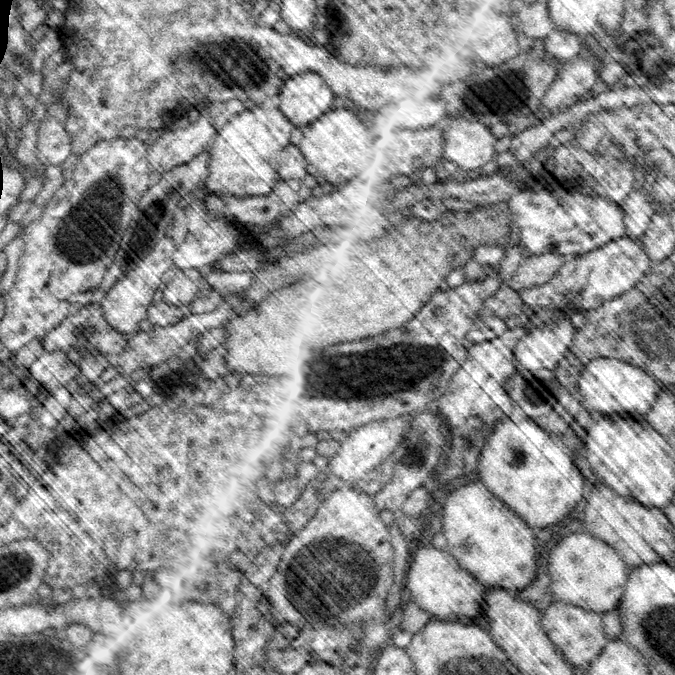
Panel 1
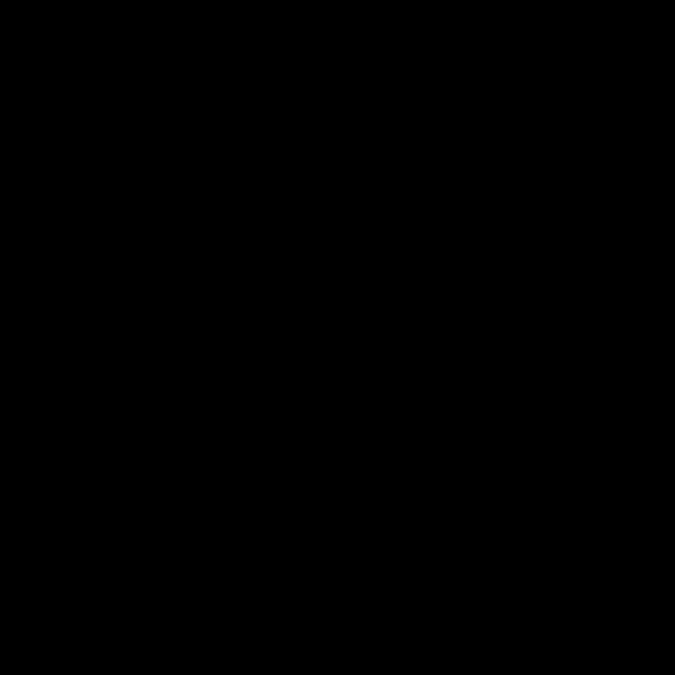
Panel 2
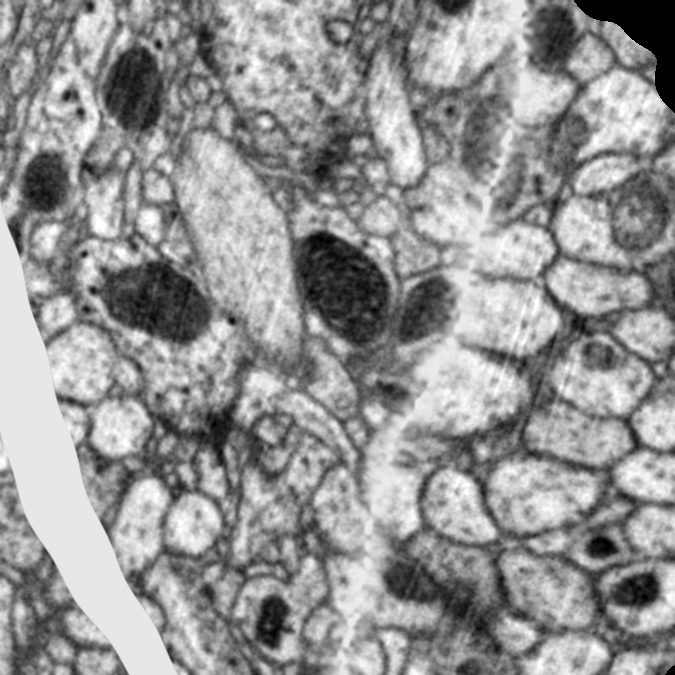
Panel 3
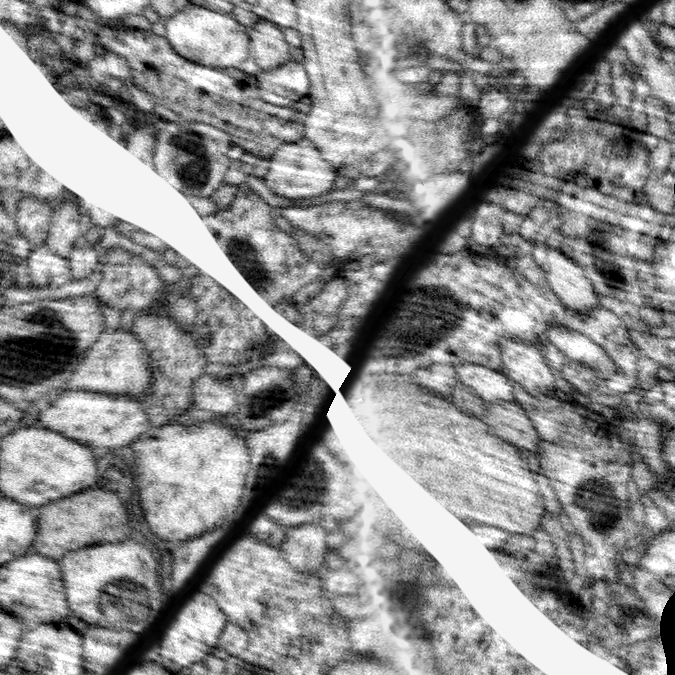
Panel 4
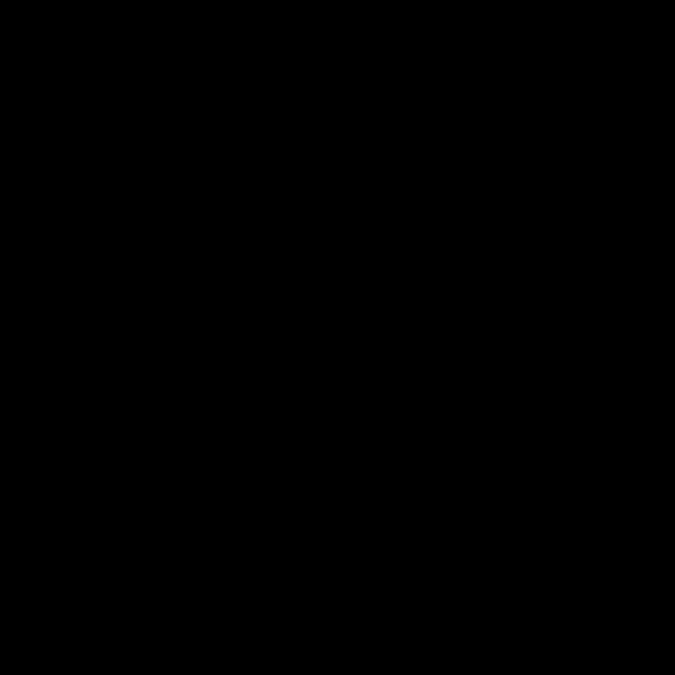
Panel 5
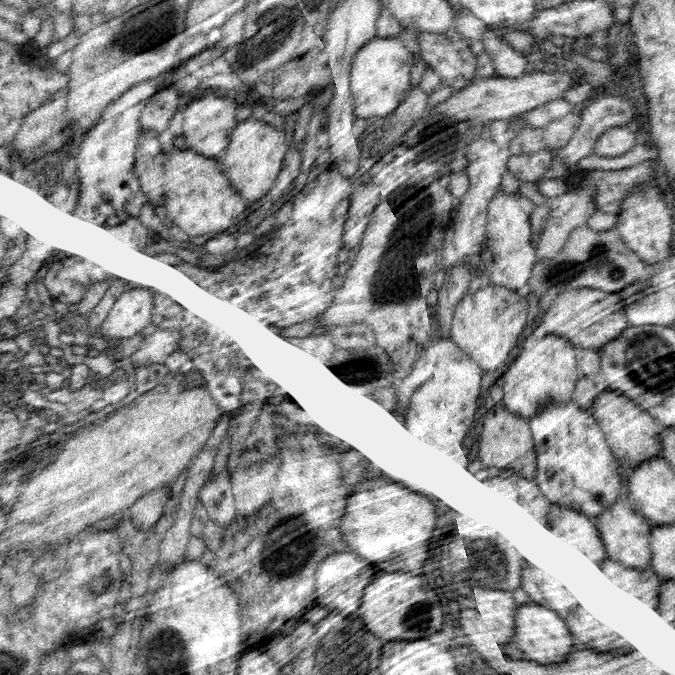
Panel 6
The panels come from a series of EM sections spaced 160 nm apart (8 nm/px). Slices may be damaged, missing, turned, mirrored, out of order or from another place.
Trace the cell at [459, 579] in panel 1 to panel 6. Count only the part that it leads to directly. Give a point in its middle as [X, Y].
[342, 578]

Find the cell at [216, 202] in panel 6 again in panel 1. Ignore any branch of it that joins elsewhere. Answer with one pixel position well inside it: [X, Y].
[245, 153]

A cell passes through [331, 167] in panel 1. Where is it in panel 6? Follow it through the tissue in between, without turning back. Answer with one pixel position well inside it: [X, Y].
[254, 159]

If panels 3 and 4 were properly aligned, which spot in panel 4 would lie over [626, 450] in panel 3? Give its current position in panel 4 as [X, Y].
[24, 547]

